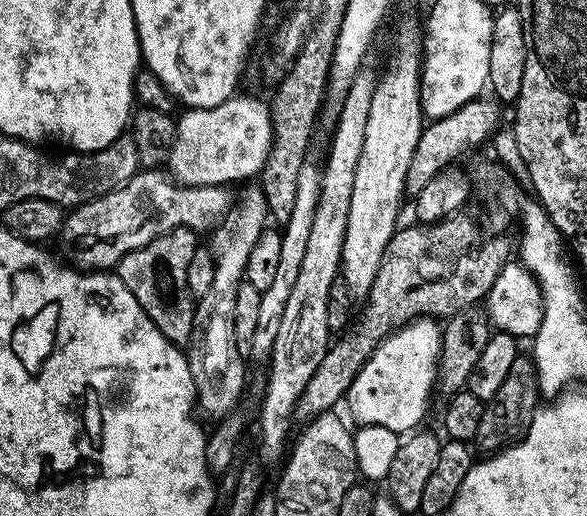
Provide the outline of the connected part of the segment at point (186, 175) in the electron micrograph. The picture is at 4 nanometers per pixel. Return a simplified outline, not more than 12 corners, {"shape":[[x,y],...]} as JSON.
{"shape":[[266,101],[178,115],[169,173],[227,186],[262,171]]}

